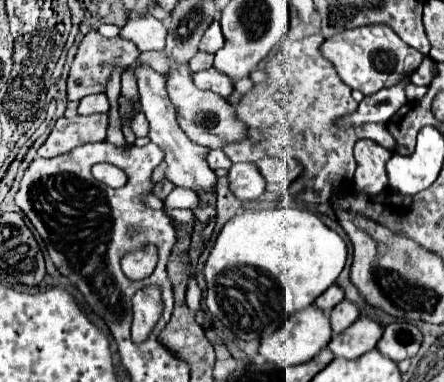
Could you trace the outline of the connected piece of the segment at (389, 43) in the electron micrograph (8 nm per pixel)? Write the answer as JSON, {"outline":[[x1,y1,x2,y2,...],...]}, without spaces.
{"outline":[[366,25,324,39,320,51,334,65,338,77,348,87,358,89,364,95,372,95,382,87,396,85,404,79,404,59,410,53,410,47,390,27]]}

